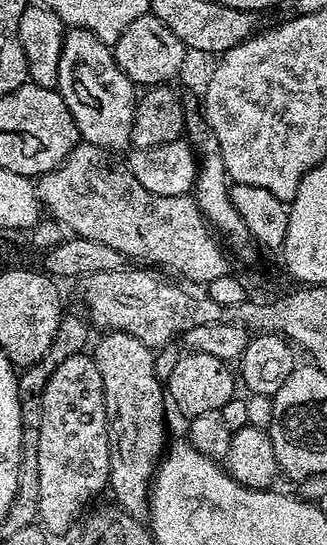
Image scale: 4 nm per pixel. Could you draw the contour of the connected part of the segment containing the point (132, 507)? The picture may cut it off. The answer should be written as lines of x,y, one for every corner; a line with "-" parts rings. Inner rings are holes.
106,332
97,341
97,346
92,346
91,356
95,367
99,367
99,375
103,378
103,403
107,411
107,431
109,432
109,484
108,488
113,489
116,504
120,505
126,513
138,519
144,518
149,511
149,495
153,478
157,471
157,466
162,457
167,452
167,440
165,441
165,405
167,406
167,393
163,388
163,383
155,375
155,363
153,362
155,353
154,350
148,349
143,343
139,343
139,339
135,339
135,335
127,335
126,333
110,333

